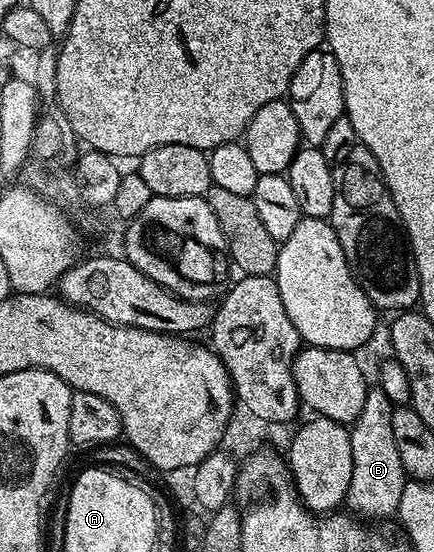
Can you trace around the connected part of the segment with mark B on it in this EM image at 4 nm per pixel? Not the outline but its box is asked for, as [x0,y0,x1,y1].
[346,384,409,520]

